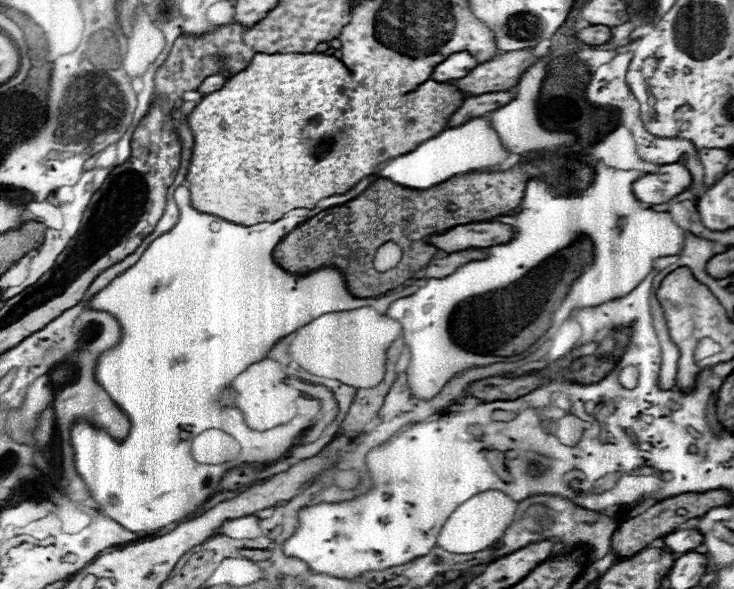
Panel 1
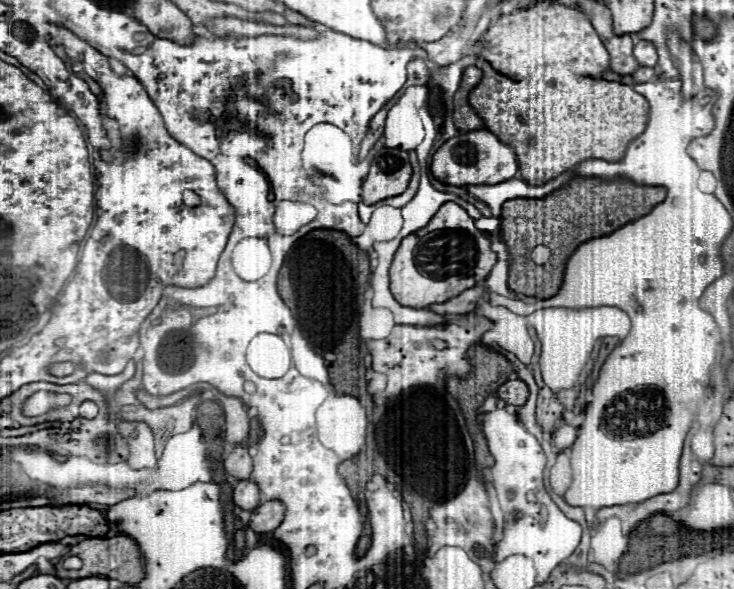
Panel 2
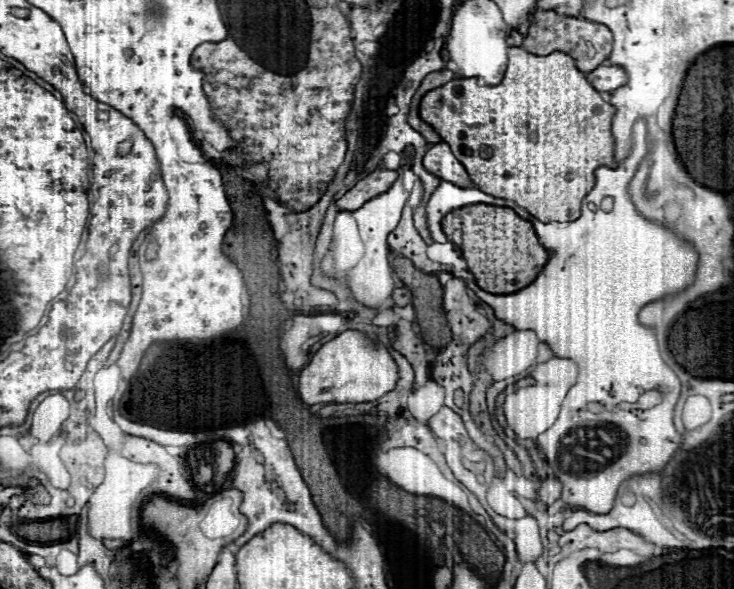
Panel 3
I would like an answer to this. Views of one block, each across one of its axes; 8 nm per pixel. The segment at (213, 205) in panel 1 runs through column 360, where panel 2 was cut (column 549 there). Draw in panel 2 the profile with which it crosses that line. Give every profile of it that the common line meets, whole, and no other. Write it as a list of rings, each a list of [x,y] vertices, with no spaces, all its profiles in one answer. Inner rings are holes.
[[[490,64],[484,68],[482,82],[470,92],[472,108],[482,116],[486,130],[496,134],[504,144],[512,146],[518,158],[518,170],[530,184],[544,184],[554,176],[572,170],[586,158],[622,160],[626,144],[646,130],[648,102],[642,94],[634,92],[632,86],[608,80],[594,80],[588,76],[576,76],[572,72],[550,72],[536,84],[506,80],[506,76],[494,72]]]

